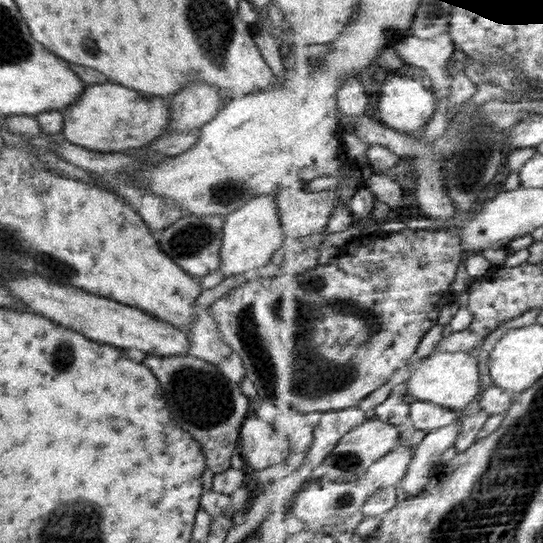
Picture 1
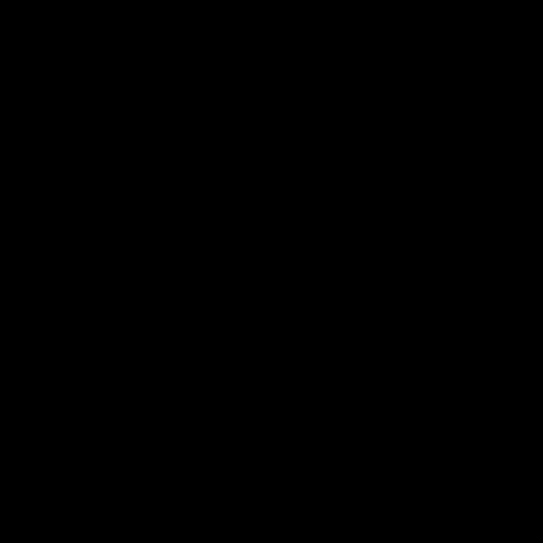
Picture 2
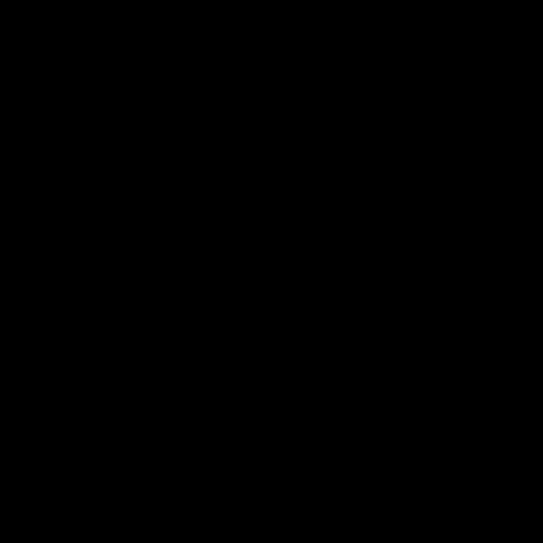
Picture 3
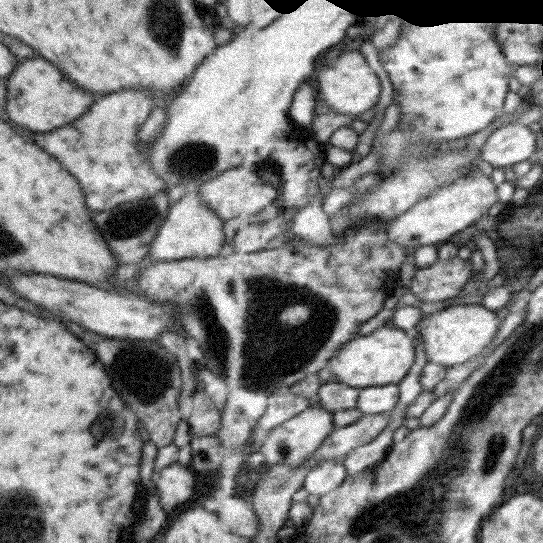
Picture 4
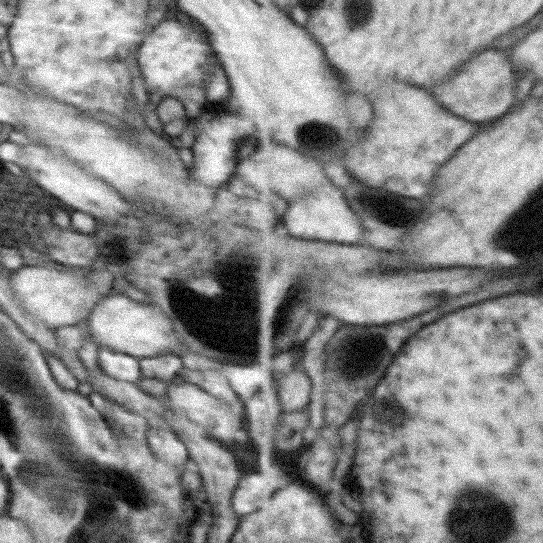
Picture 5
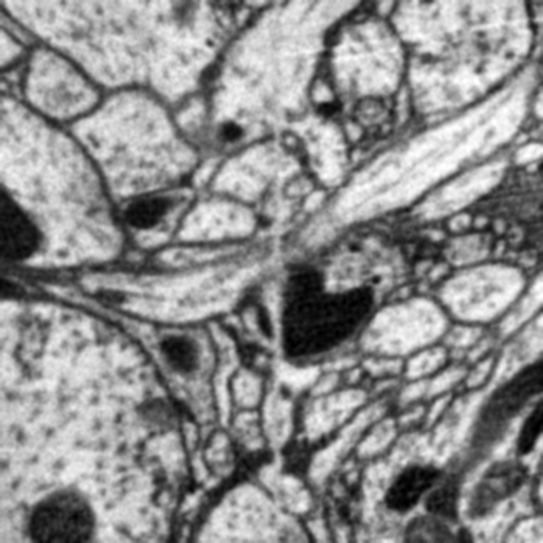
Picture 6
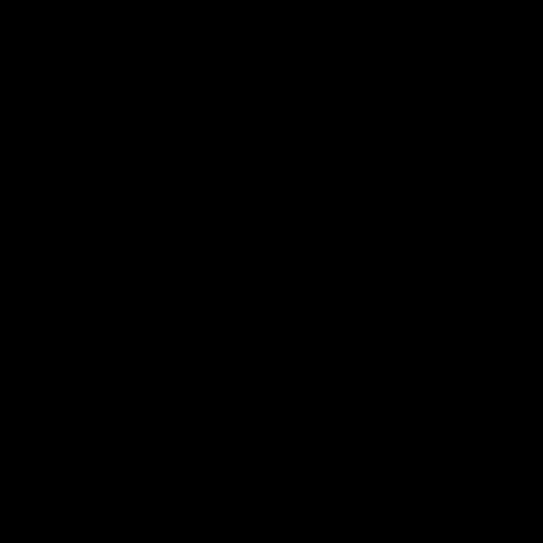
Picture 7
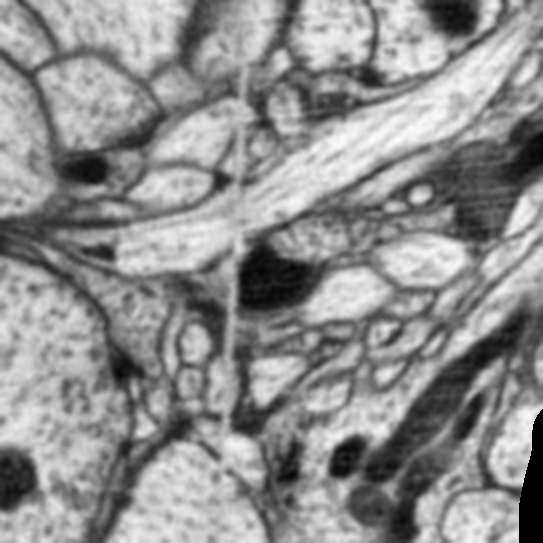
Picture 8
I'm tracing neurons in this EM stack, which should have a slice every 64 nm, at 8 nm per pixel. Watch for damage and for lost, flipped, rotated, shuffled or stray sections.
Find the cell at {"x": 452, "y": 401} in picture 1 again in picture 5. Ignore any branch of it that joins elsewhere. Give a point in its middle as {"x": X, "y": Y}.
{"x": 136, "y": 330}

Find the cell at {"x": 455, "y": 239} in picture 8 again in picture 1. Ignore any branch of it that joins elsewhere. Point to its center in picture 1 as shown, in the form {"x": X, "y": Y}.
{"x": 521, "y": 359}

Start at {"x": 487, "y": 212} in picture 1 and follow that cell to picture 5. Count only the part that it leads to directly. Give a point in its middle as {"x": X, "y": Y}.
{"x": 71, "y": 186}

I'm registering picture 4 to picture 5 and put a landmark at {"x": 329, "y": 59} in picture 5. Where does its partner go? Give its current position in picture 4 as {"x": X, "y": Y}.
{"x": 189, "y": 77}

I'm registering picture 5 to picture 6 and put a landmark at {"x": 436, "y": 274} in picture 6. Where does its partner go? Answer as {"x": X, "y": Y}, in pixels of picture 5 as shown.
{"x": 106, "y": 274}

